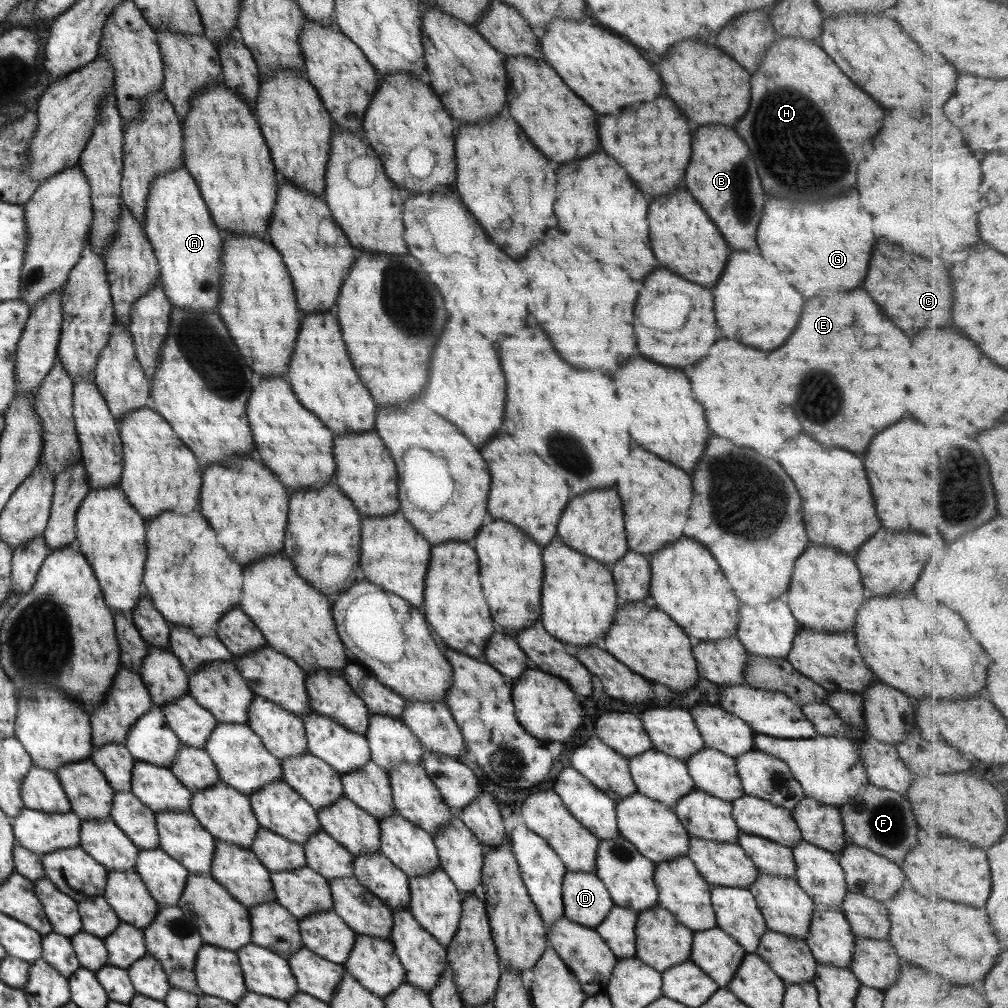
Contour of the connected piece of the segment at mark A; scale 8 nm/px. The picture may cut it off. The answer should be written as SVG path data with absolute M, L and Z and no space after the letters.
M174 168L150 182L143 230L158 262L158 280L171 306L193 312L214 311L220 303L222 235L185 168Z

